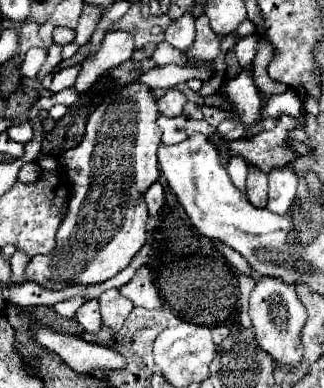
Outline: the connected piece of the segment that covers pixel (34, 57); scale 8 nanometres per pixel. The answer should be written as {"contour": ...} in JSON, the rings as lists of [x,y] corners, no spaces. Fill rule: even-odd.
{"contour":[[[30,49],[20,65],[20,75],[22,77],[36,77],[40,67],[44,65],[46,59],[46,49]]]}

